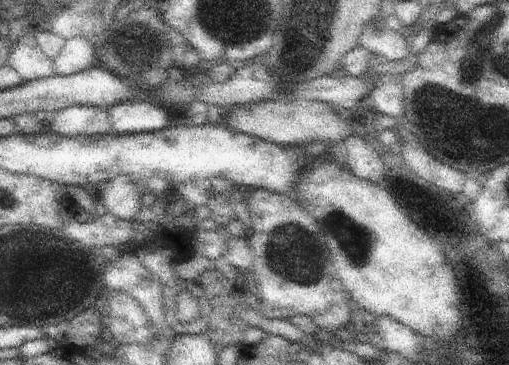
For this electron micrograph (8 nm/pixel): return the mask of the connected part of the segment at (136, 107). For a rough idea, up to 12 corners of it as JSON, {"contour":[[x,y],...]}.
{"contour":[[140,99],[109,110],[114,133],[156,132],[172,124],[164,106]]}

